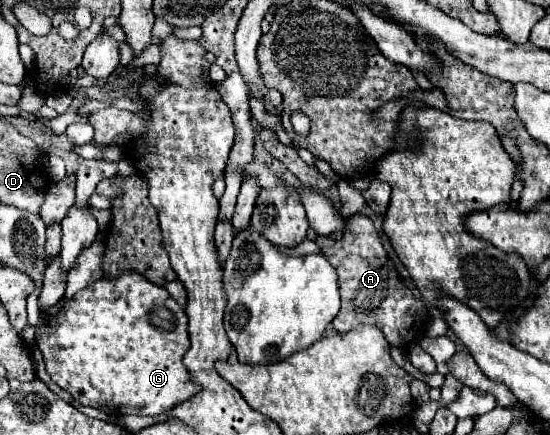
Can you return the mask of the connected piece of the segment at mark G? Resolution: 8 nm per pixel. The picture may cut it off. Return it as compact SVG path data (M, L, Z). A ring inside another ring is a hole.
M126 273L126 275L114 277L114 279L102 277L102 279L94 281L94 283L90 283L90 287L78 291L72 299L62 299L54 307L42 311L40 313L40 321L36 325L36 345L38 345L38 349L44 355L46 371L52 377L52 381L56 385L60 385L62 389L66 389L80 405L88 405L88 407L96 407L96 409L106 409L106 411L114 409L114 415L132 415L132 413L136 413L136 415L160 415L160 413L176 407L178 403L186 401L188 397L192 397L194 393L200 391L200 385L196 385L190 379L190 373L186 371L186 367L182 363L184 353L190 349L190 339L188 339L186 327L188 327L188 317L186 317L184 309L172 299L172 295L164 287L158 287L158 285L150 283L146 277L142 277L138 273Z

